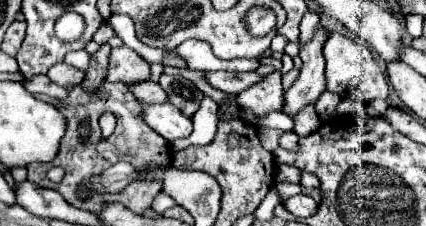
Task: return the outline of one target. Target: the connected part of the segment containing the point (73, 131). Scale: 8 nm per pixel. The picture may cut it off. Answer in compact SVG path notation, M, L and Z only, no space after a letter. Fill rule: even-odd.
M105 82L101 92L95 94L95 96L91 96L83 88L75 86L71 100L59 102L59 100L51 98L49 102L53 106L57 106L59 112L65 116L67 130L61 138L61 146L59 146L59 152L57 152L55 160L41 162L41 164L29 164L27 166L27 172L29 172L27 178L31 182L35 182L37 186L55 188L57 192L63 194L65 200L69 200L69 204L73 204L77 208L83 208L83 202L81 202L81 196L79 196L79 184L93 178L93 176L103 174L113 164L125 160L125 162L131 162L133 166L137 166L139 170L143 170L149 162L167 164L171 160L169 142L165 142L157 132L153 132L147 124L143 124L143 120L139 116L139 102L135 100L135 96L131 96L129 88L121 82ZM103 112L113 112L115 118L117 118L117 128L109 138L101 136L101 130L99 130L99 124L97 124L97 120ZM83 124L87 124L87 130L89 130L87 140L83 140L81 132L79 132L79 126L83 126ZM53 166L61 166L65 170L65 176L63 176L61 182L51 182L47 178L47 170L53 168Z

